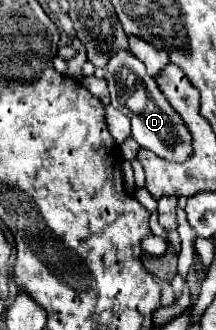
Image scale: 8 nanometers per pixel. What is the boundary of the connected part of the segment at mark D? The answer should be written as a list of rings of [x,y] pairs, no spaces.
[[[118,50],[110,58],[106,66],[106,80],[112,100],[110,104],[130,118],[132,136],[142,148],[152,150],[156,156],[168,162],[184,162],[188,160],[188,156],[192,156],[192,134],[188,132],[184,120],[178,112],[172,110],[156,82],[146,74],[144,64],[132,52]]]

